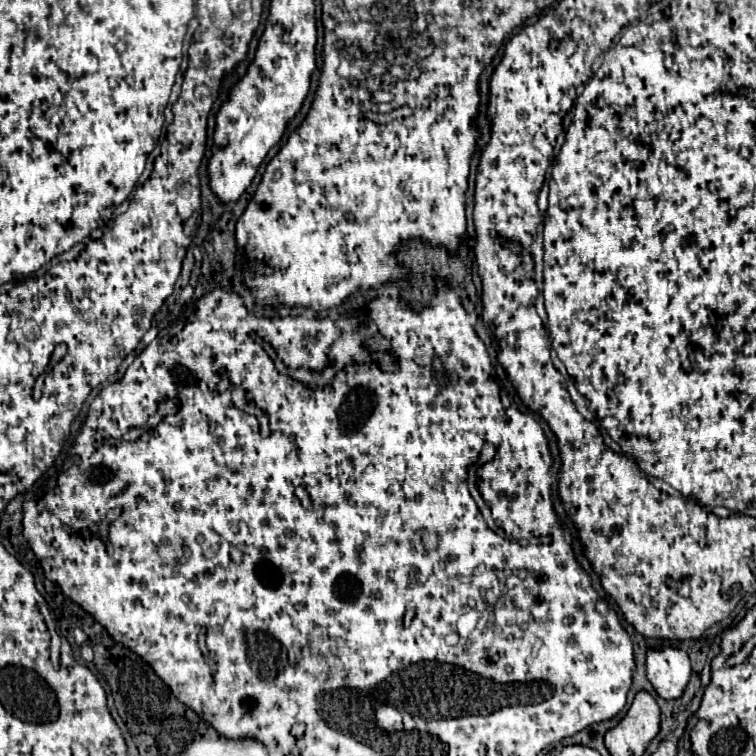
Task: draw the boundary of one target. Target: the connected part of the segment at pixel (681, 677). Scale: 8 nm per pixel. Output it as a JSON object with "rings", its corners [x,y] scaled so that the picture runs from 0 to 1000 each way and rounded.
{"rings":[[[873,857],[854,862],[854,889],[870,921],[899,923],[913,899],[913,870],[899,857]]]}

